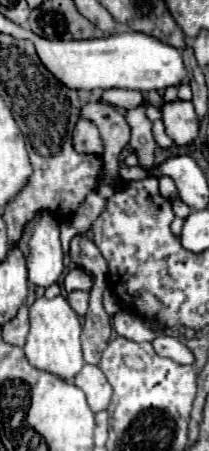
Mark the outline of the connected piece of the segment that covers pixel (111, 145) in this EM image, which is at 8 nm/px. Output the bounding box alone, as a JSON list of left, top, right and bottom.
[82,102,130,198]

